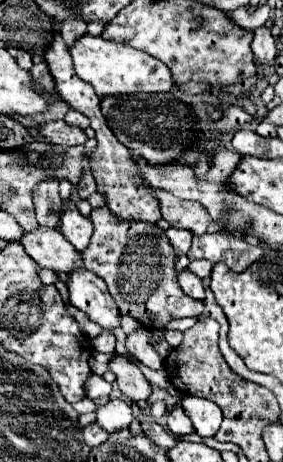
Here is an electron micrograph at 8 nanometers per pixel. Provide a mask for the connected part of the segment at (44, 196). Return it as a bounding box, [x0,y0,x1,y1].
[34,180,62,228]

